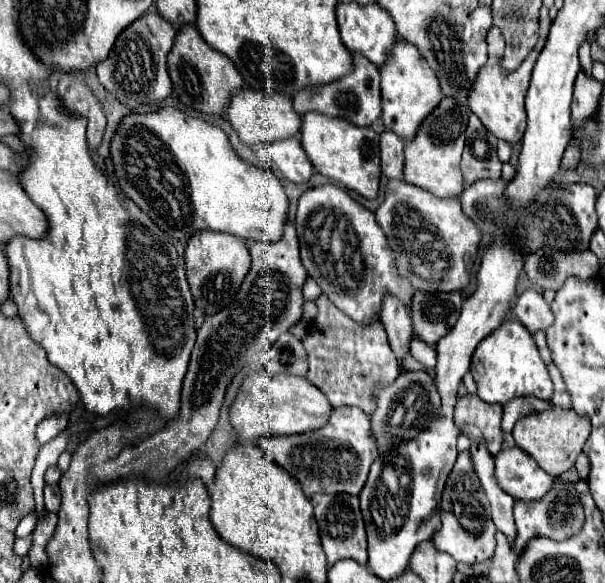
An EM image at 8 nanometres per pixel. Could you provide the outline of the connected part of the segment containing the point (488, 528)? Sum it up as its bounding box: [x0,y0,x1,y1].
[433,451,497,565]

